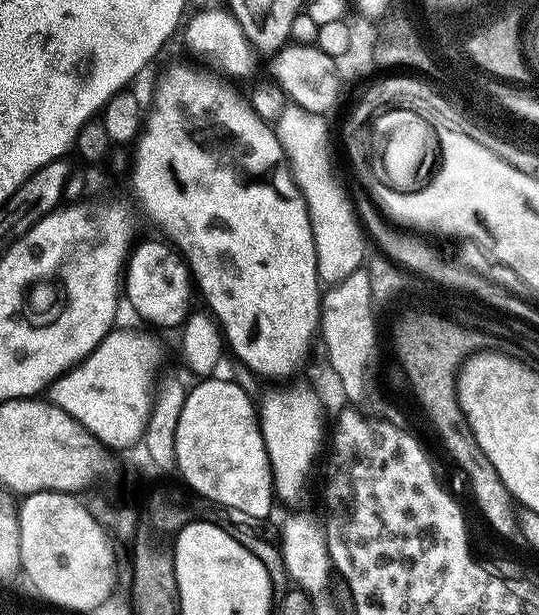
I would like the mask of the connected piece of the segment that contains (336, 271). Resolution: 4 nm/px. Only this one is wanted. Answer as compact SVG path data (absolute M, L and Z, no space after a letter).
M287 104L276 121L276 133L289 173L306 201L306 211L312 224L312 240L316 244L318 280L322 284L344 281L367 261L367 235L351 202L347 187L342 187L334 162L330 159L330 130L321 114L308 112L303 106Z

